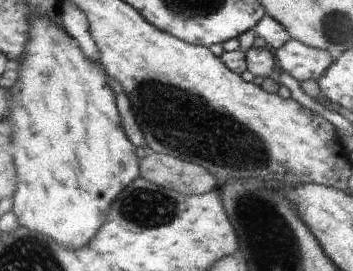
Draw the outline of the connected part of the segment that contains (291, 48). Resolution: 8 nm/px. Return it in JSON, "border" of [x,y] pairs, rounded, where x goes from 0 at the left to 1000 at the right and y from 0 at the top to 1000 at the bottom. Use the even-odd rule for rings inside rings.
{"border":[[[827,140],[773,185],[773,207],[799,266],[816,266],[847,306],[875,292],[907,295],[949,218],[926,185],[875,173]]]}

